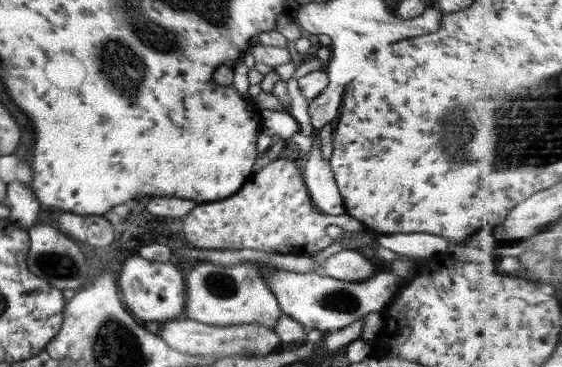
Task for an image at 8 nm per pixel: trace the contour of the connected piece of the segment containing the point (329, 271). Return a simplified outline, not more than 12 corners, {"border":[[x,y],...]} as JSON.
{"border":[[359,250],[321,262],[323,275],[359,282],[379,270]]}

